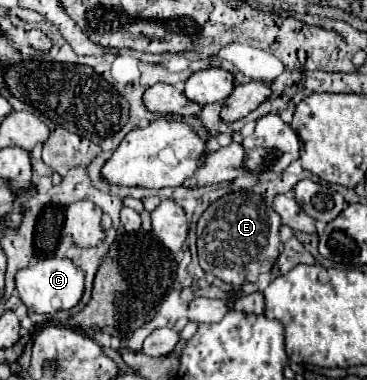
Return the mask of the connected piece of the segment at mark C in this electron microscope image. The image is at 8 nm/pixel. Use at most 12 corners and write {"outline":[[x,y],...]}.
{"outline":[[44,258],[16,274],[16,290],[36,314],[70,310],[84,272],[68,258]]}

